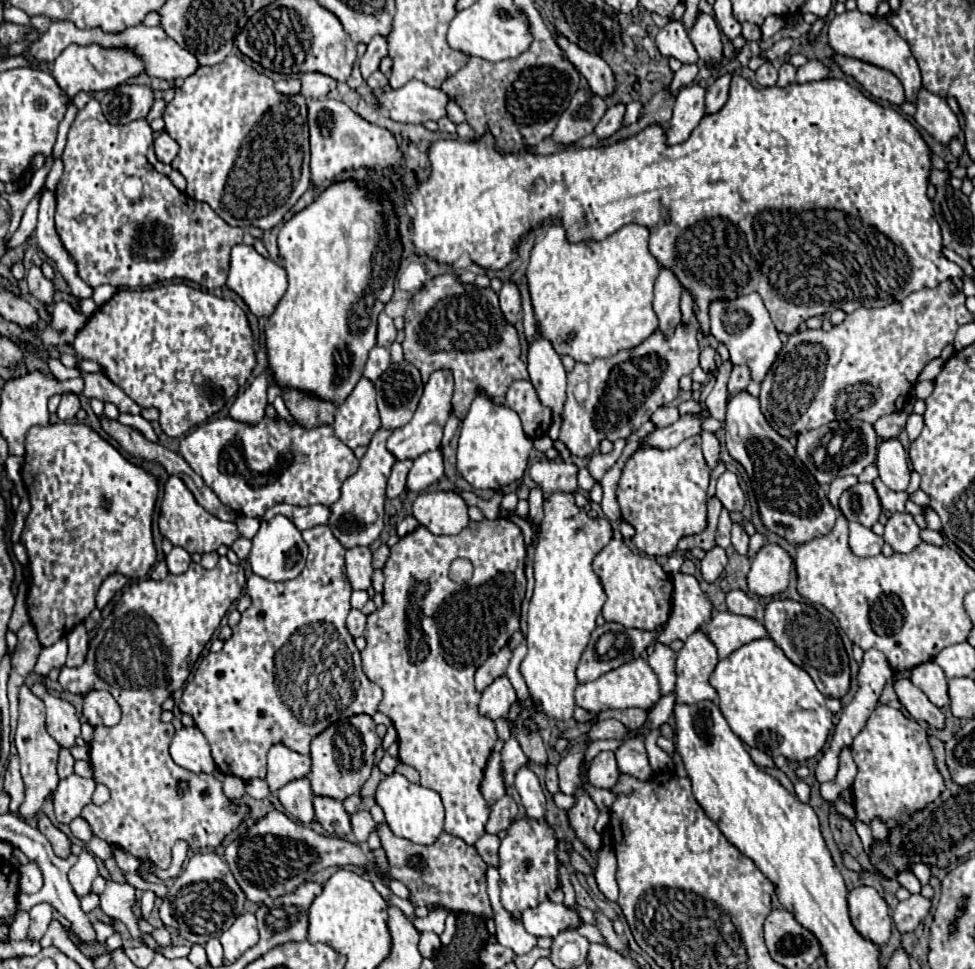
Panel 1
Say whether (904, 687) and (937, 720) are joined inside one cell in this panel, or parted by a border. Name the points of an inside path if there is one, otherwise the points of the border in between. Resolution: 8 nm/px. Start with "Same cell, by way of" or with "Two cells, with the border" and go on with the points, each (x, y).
Same cell, by way of (922, 701)

